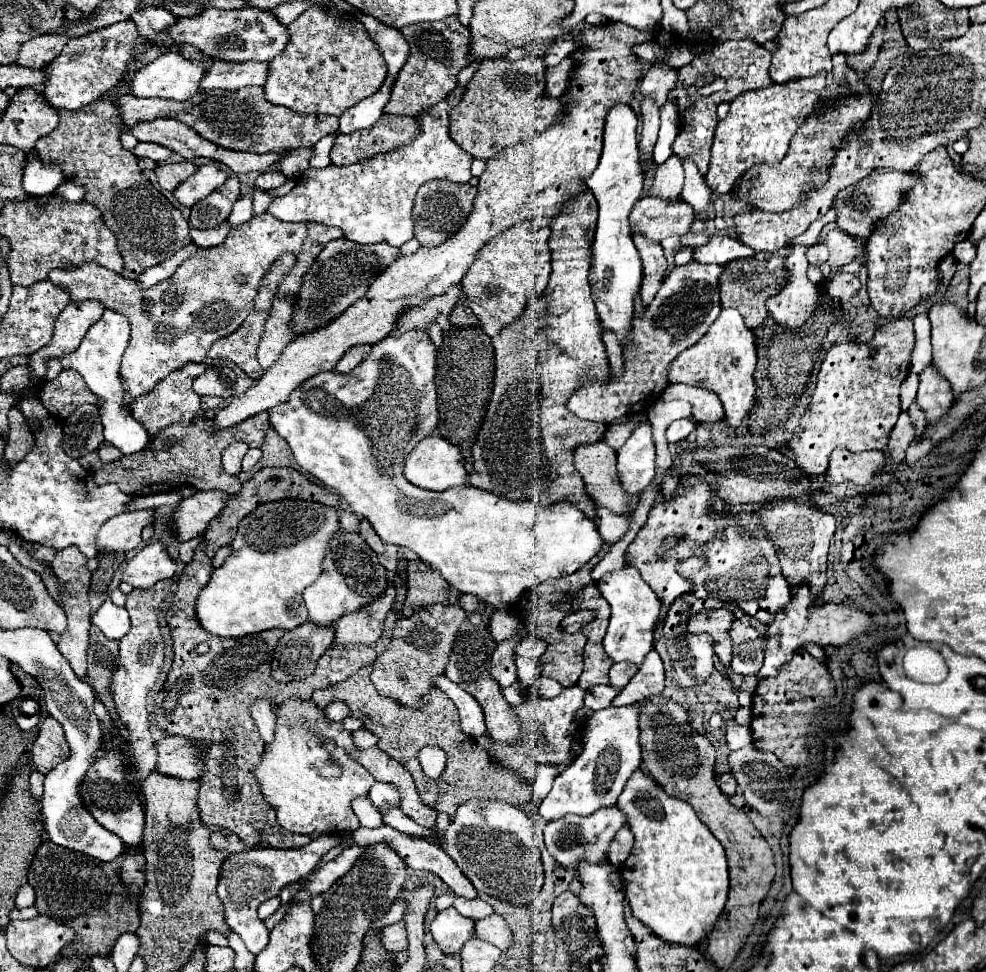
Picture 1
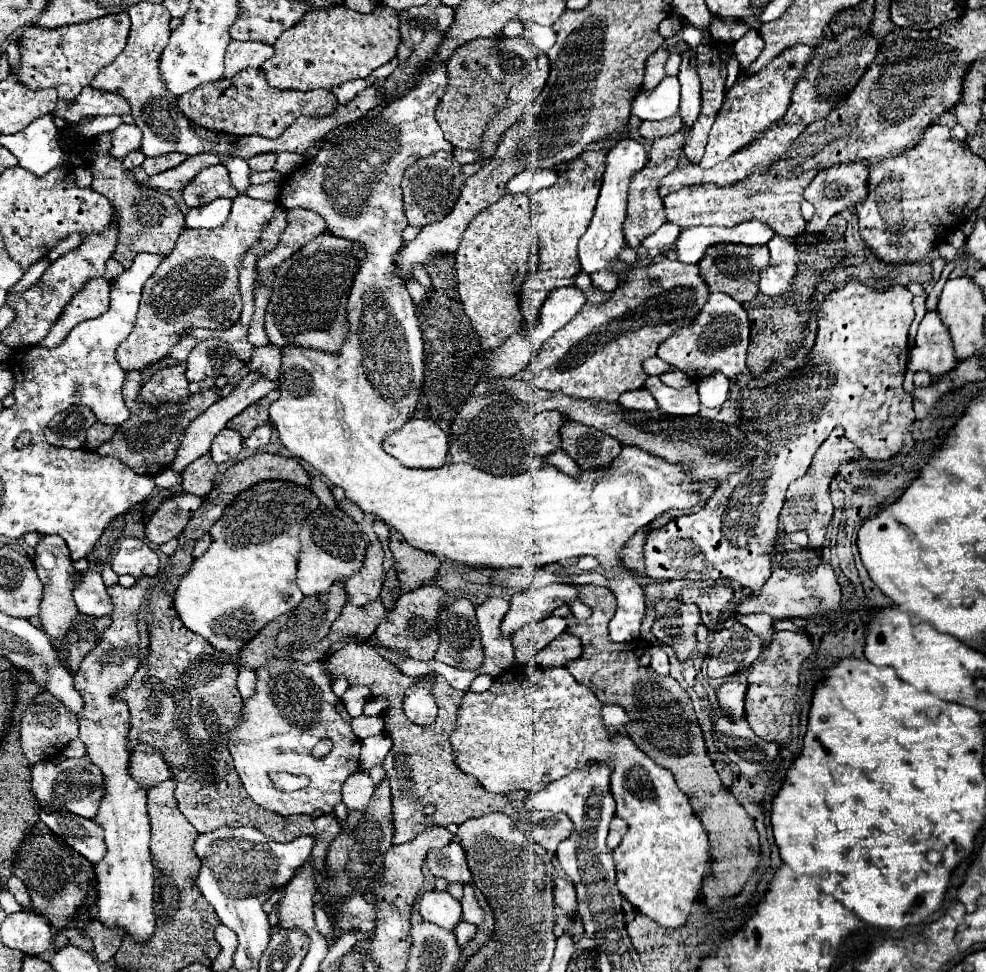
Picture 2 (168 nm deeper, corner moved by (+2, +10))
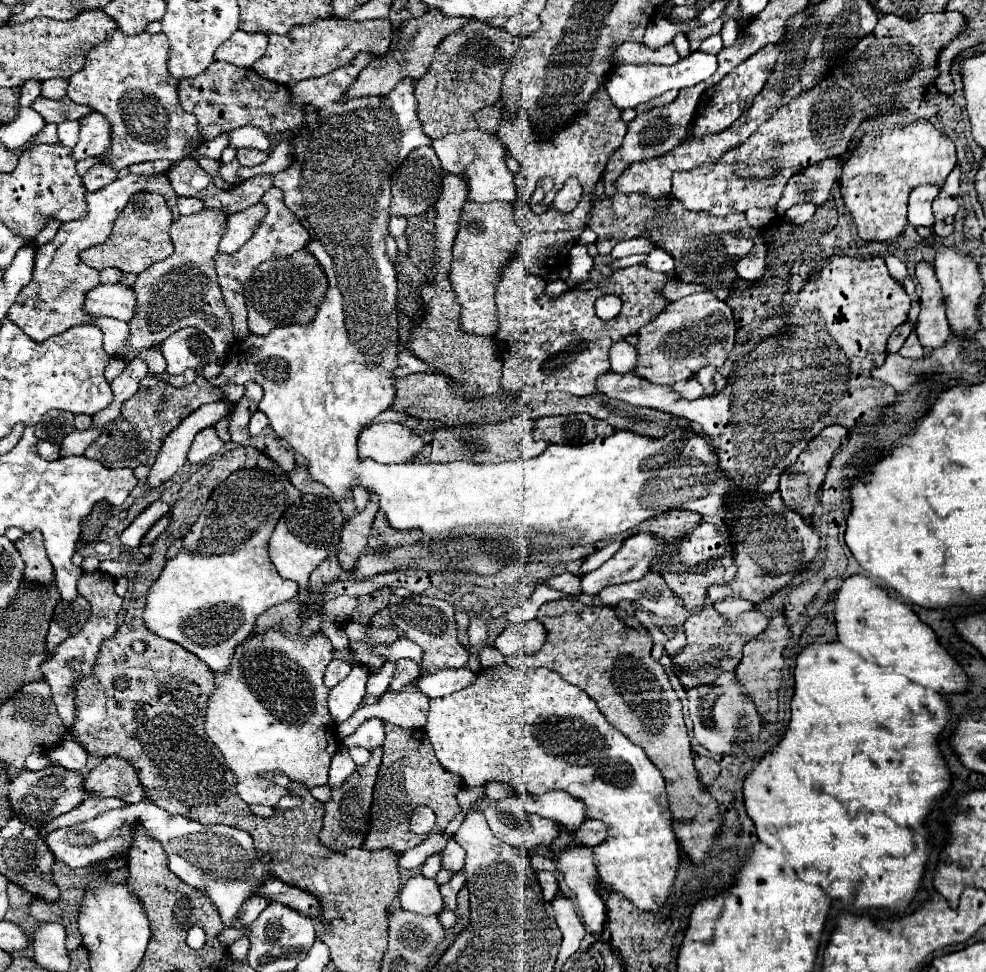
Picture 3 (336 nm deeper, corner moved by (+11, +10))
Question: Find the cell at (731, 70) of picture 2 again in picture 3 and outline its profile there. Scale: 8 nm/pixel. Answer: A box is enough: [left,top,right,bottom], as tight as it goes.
[722,14,738,46]

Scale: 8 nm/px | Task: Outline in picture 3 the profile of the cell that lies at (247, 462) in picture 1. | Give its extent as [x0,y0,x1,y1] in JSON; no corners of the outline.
[250,410,268,436]

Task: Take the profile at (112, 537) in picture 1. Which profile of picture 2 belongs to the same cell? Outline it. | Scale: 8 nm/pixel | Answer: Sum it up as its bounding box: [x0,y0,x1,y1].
[135,492,205,544]

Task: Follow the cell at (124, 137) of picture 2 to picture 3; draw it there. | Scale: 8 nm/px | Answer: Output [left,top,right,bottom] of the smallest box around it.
[74,112,110,160]

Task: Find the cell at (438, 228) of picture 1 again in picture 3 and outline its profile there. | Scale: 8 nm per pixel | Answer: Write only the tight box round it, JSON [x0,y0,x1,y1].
[390,146,444,216]

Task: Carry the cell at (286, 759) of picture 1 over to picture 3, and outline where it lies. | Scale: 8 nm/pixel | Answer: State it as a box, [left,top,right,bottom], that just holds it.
[206,624,340,806]

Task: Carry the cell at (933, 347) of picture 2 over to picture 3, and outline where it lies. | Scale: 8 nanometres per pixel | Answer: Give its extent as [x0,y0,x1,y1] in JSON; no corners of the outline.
[916,260,950,352]

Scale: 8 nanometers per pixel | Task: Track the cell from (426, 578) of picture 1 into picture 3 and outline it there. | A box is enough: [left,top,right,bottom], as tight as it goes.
[368,512,422,550]

